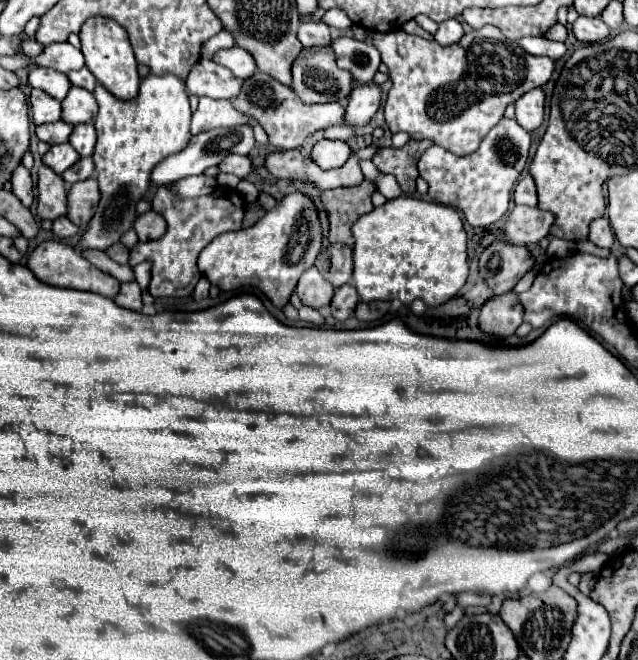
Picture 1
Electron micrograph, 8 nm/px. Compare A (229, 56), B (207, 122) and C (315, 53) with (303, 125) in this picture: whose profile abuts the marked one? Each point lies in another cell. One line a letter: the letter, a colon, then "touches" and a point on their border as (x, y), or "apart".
A: touches (250, 76)
B: touches (251, 116)
C: touches (310, 103)

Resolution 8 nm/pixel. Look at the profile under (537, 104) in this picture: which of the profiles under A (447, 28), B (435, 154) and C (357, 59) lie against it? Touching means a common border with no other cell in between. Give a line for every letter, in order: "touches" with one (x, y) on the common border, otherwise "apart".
A: apart
B: touches (521, 125)
C: apart

